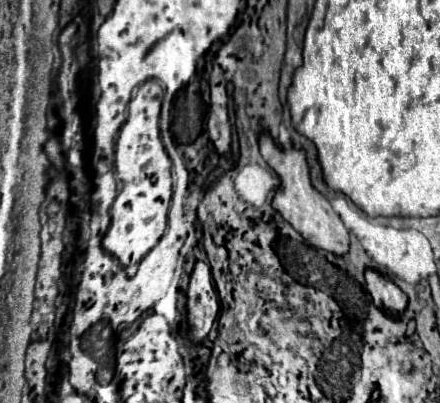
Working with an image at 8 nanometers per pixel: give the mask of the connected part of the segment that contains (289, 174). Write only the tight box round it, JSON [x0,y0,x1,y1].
[258,133,348,255]

